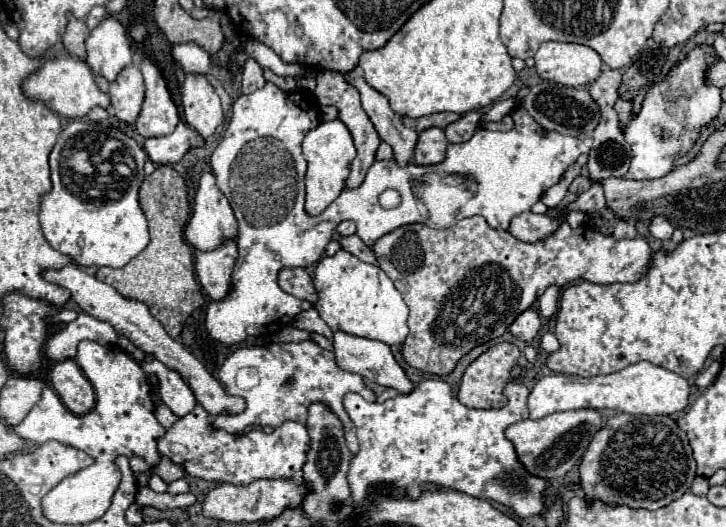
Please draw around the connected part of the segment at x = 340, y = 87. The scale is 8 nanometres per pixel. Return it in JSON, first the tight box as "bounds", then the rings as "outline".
{"bounds":[314,71,380,189],"outline":[[[320,71],[320,73],[316,75],[316,81],[318,81],[318,85],[316,85],[316,89],[314,89],[314,97],[316,97],[318,105],[334,105],[334,107],[338,109],[338,119],[340,119],[340,121],[350,129],[350,133],[352,133],[352,139],[354,139],[354,145],[356,145],[358,155],[356,155],[356,159],[352,161],[352,171],[350,171],[350,177],[348,177],[346,185],[348,185],[350,189],[360,187],[362,181],[364,181],[364,177],[366,177],[366,171],[368,171],[370,165],[374,163],[374,155],[376,155],[376,149],[378,149],[378,145],[380,145],[380,137],[378,137],[374,125],[372,125],[370,117],[366,115],[366,111],[364,111],[362,105],[360,105],[360,93],[358,93],[358,89],[348,83],[348,79],[346,79],[344,73],[340,73],[340,71]]]}

